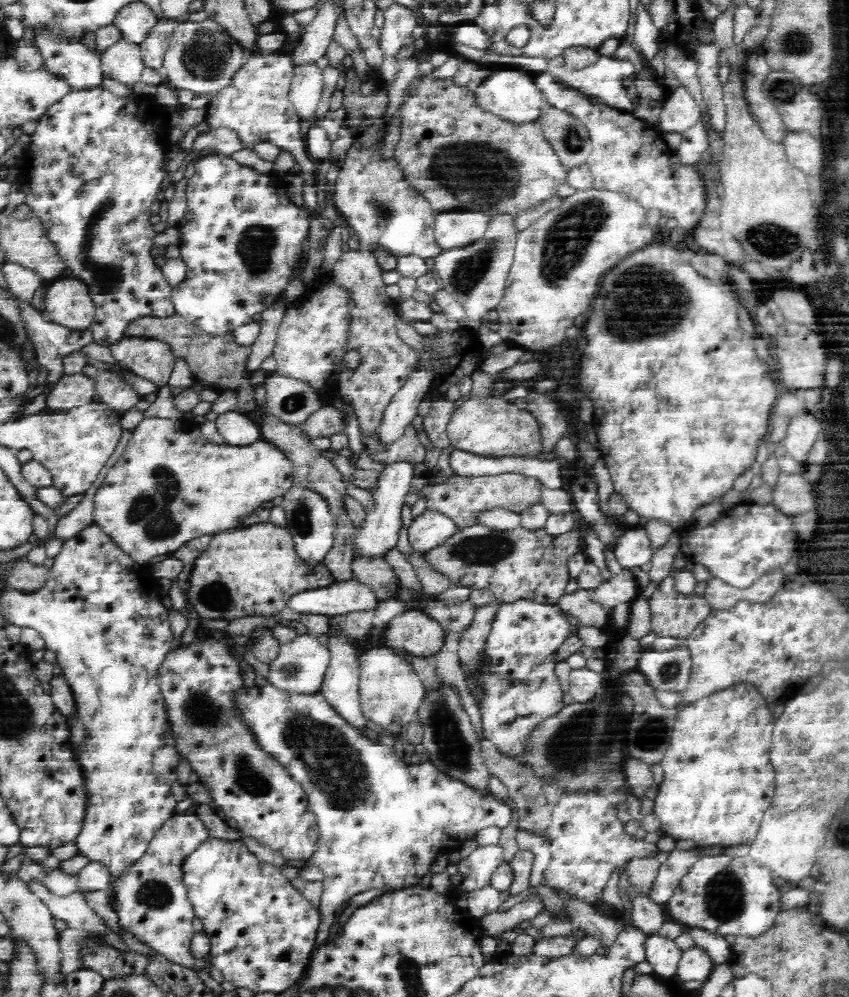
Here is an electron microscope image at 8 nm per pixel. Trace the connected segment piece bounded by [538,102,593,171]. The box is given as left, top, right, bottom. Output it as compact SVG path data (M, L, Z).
M547 102L541 105L538 121L546 140L566 170L587 162L593 146L584 124Z

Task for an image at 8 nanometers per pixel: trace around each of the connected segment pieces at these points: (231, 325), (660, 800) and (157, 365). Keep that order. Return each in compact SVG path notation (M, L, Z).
M215 153L199 158L194 164L194 173L187 181L185 195L187 196L186 214L176 227L182 233L182 244L180 244L179 249L181 258L187 267L187 274L183 282L180 282L172 290L171 300L176 313L185 317L187 321L204 330L207 334L222 336L228 332L232 333L246 324L251 324L254 314L264 312L266 308L279 301L282 301L286 311L300 308L307 302L306 267L303 268L301 262L303 262L304 242L306 242L306 236L309 235L309 216L305 210L298 208L297 204L290 202L283 181L274 177L273 174L262 173L252 167L241 165L232 157Z
M736 684L726 690L715 692L706 698L696 700L696 702L685 706L676 715L676 720L673 726L672 740L669 740L668 750L664 754L664 758L659 763L664 771L664 781L657 786L656 796L654 801L654 816L660 820L660 832L665 836L670 836L677 840L693 840L697 846L720 846L729 847L736 844L752 844L758 832L760 822L762 822L763 814L766 809L772 804L774 792L775 772L770 763L770 748L772 748L772 729L775 718L768 711L768 704L764 697L759 693L755 686L750 684Z
M126 339L110 346L115 360L130 374L146 378L161 389L167 386L174 363L169 346L160 341Z

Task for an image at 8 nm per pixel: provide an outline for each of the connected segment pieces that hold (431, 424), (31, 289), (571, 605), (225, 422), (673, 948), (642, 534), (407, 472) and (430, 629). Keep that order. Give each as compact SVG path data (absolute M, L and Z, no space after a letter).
M447 395L438 399L438 402L432 401L431 410L423 418L423 428L435 448L444 450L450 446L446 425L458 406L456 399L456 396Z
M5 260L1 266L13 295L21 300L28 300L33 305L34 294L45 284L40 276L34 270L23 268L15 262Z
M578 589L572 594L562 595L557 605L564 614L571 614L580 620L582 626L604 628L611 622L611 611L592 599L592 592Z
M237 411L218 415L215 425L228 446L248 446L261 438L254 419Z
M659 933L649 934L644 937L643 949L645 959L653 968L656 978L673 978L676 967L681 957L682 950L669 938Z
M642 527L630 528L618 540L613 550L623 569L633 569L652 561L653 550L649 536Z
M398 461L389 464L384 470L378 471L376 484L368 490L372 504L364 509L363 519L353 528L351 553L353 558L383 558L397 548L399 542L400 526L402 526L406 494L410 490L411 480L414 476L415 461Z
M407 610L394 616L385 630L385 646L404 649L412 656L430 657L445 641L445 630L426 611Z

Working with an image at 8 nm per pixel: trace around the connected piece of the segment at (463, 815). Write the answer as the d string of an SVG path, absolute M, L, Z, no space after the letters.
M272 684L244 685L233 692L233 714L254 737L256 746L276 760L278 766L286 766L284 770L302 784L310 800L309 810L316 816L320 840L316 842L310 862L320 867L325 880L322 881L321 920L314 949L328 938L328 930L337 920L338 906L352 896L372 888L396 891L423 884L422 876L429 872L438 855L458 850L460 842L485 826L506 828L515 814L509 802L496 799L492 793L480 798L462 783L443 776L429 761L416 765L404 762L393 748L370 740L350 726L321 692L303 695L282 691Z

